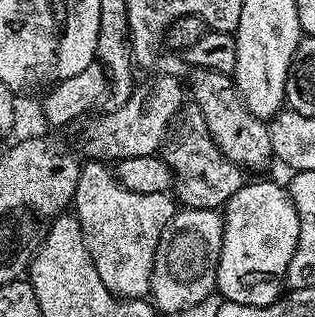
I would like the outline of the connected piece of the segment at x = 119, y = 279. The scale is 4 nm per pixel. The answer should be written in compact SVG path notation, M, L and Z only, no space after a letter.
M88 160L81 165L80 179L76 185L74 216L82 228L82 240L102 276L102 284L111 294L125 300L144 298L152 289L152 269L158 240L168 221L178 209L171 193L143 194L130 192L108 170L103 161Z

